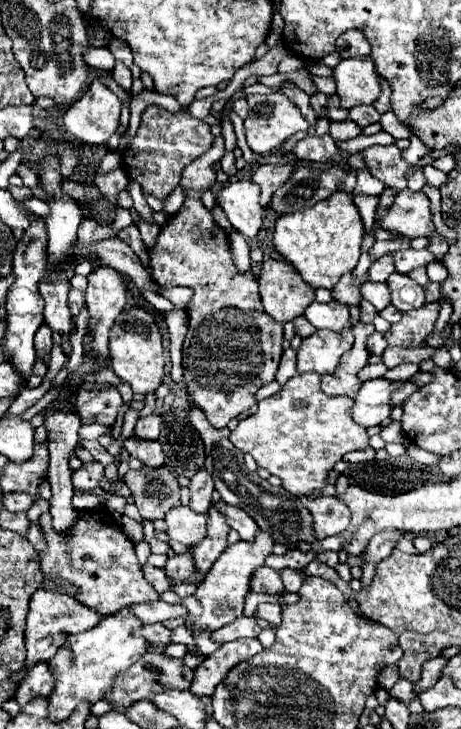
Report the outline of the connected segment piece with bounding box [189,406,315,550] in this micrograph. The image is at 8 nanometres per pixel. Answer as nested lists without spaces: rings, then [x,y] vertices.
[[[191,406],[191,410],[189,410],[189,418],[191,418],[191,424],[197,428],[199,436],[203,438],[205,454],[207,454],[205,468],[211,470],[211,476],[213,476],[213,482],[215,482],[215,490],[221,494],[221,500],[225,500],[227,504],[233,504],[233,506],[239,506],[239,508],[247,510],[247,514],[251,514],[251,518],[257,522],[257,526],[261,530],[271,532],[275,542],[283,544],[289,550],[297,548],[297,544],[303,542],[303,540],[307,540],[307,542],[315,540],[313,518],[307,512],[307,508],[301,504],[301,500],[299,498],[291,498],[291,494],[287,494],[287,490],[283,490],[283,488],[271,486],[257,472],[249,472],[245,468],[243,454],[239,450],[235,450],[235,446],[231,446],[229,428],[211,426],[207,422],[207,418],[203,416],[203,412],[199,412],[195,406]]]

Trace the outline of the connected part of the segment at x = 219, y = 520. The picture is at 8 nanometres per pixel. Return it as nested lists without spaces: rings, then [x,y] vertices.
[[[211,508],[209,510],[209,524],[207,524],[207,538],[203,542],[199,542],[199,546],[193,548],[195,568],[201,574],[201,580],[211,570],[213,562],[227,548],[227,534],[229,534],[229,526],[227,526],[223,514],[219,514],[215,508]]]

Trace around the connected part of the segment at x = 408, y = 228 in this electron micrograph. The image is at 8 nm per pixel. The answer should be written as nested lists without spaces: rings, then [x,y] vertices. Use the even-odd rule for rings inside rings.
[[[401,190],[395,196],[393,206],[389,208],[389,214],[385,214],[379,222],[383,228],[397,230],[399,234],[405,234],[409,238],[417,236],[429,238],[435,234],[435,224],[431,220],[431,206],[425,192]]]

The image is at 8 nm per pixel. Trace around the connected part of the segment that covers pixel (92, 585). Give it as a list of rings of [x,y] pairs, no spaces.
[[[95,506],[85,512],[85,516],[77,516],[67,532],[53,530],[51,514],[41,514],[39,526],[45,534],[47,544],[41,554],[43,576],[63,580],[77,588],[75,600],[95,610],[99,616],[111,616],[123,606],[159,600],[159,594],[143,578],[133,542],[123,534],[121,526],[115,524],[109,510],[105,510],[103,506]]]

